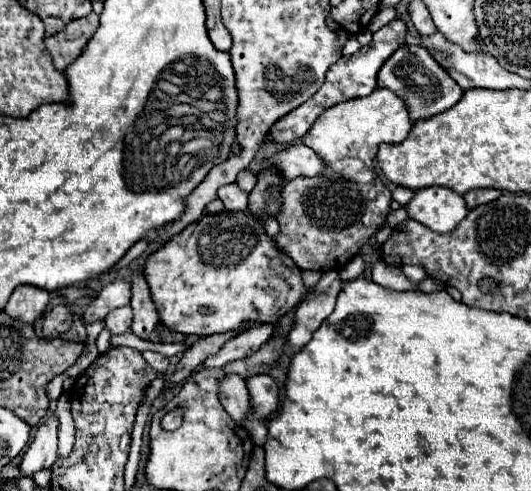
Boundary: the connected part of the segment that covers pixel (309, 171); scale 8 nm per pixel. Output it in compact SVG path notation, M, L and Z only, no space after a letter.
M303 143L291 145L291 147L279 151L277 155L265 159L263 167L271 165L271 163L277 165L277 169L281 171L281 175L285 179L317 177L317 173L325 171L325 163L321 161L321 157L317 157L317 153L313 153L313 149L309 149Z

